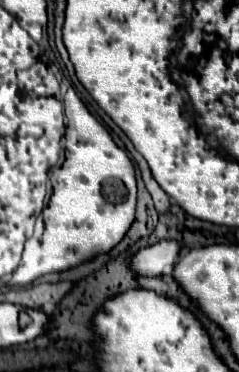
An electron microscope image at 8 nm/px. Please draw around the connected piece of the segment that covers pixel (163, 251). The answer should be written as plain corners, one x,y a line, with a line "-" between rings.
165,240
159,242
155,246
143,248
137,252
137,256
133,258
133,270
139,274
169,274
173,270
173,264
177,260
179,254
179,244
173,240

